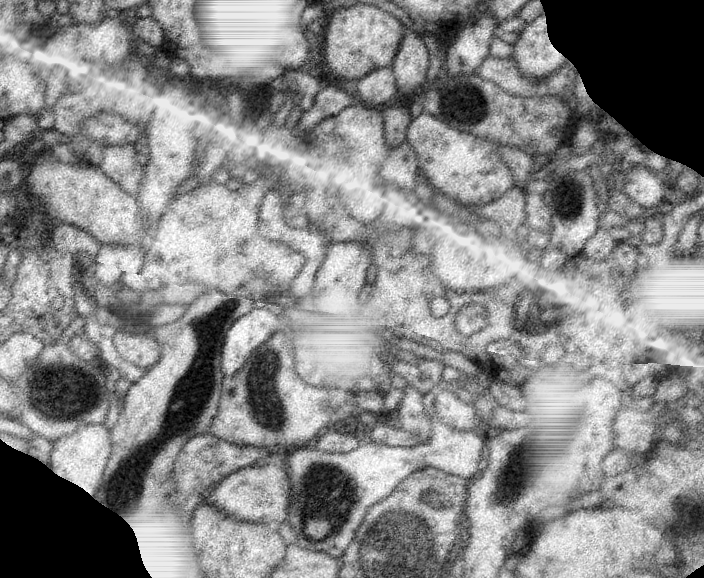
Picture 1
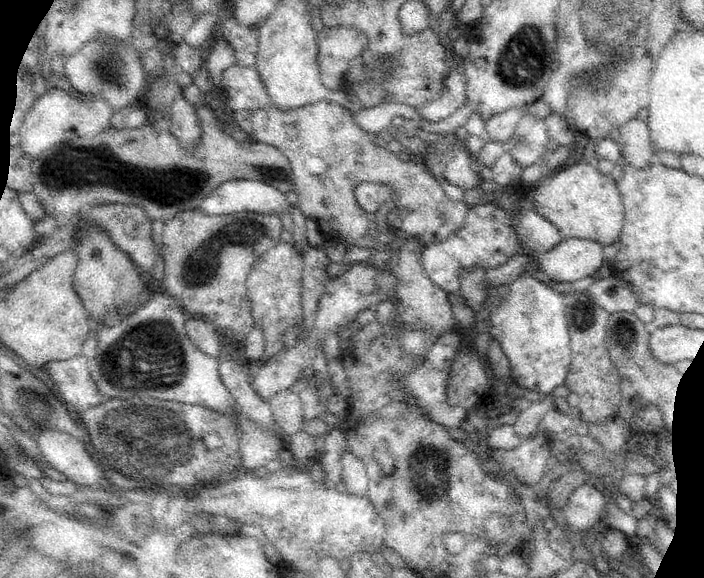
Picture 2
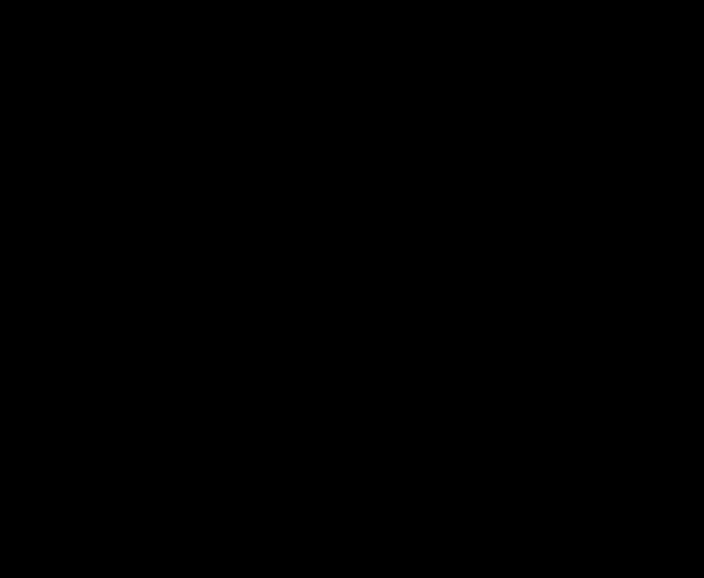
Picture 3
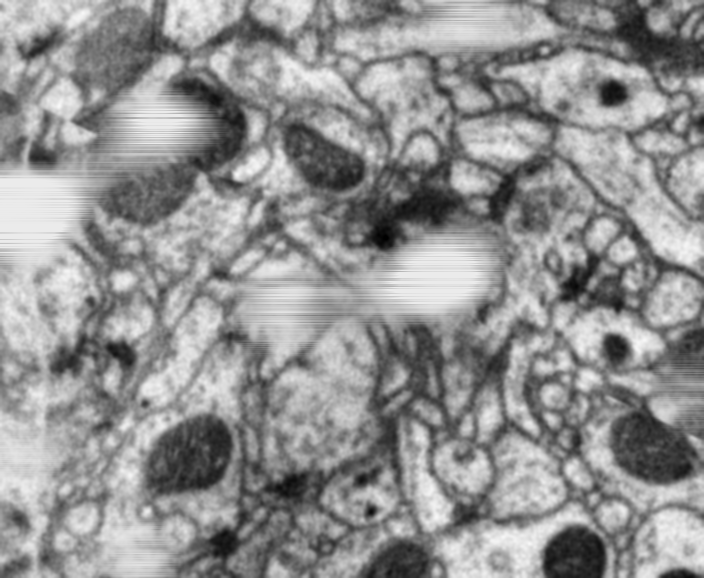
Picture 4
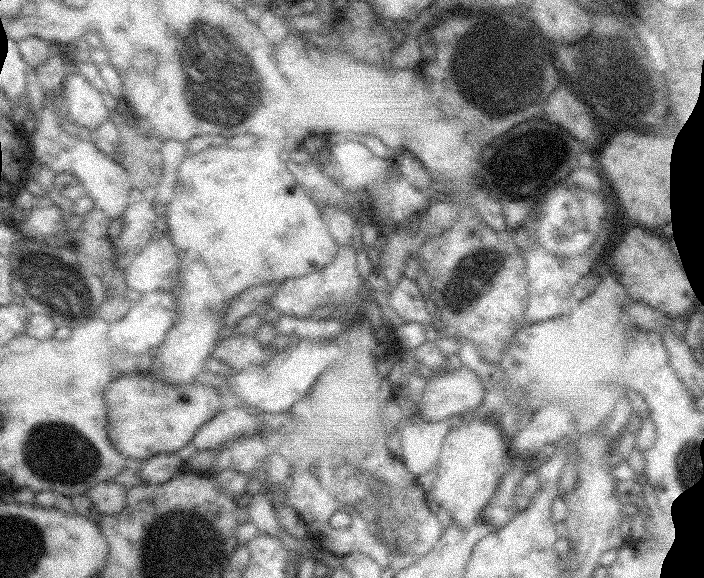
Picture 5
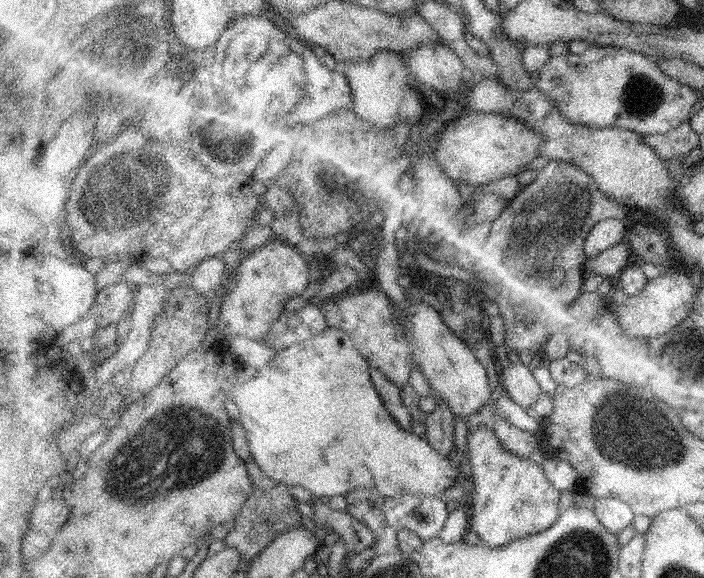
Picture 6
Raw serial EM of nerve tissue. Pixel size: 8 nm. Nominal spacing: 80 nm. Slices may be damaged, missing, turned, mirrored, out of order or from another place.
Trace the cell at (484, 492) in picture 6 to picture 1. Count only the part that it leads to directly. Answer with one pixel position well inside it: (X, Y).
(360, 37)

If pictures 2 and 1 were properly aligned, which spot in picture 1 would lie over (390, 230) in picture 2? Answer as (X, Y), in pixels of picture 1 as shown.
(309, 228)

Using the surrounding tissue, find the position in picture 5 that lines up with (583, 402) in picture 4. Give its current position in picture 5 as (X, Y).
(231, 497)

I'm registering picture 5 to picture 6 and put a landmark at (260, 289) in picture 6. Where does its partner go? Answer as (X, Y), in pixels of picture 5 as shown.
(370, 178)

